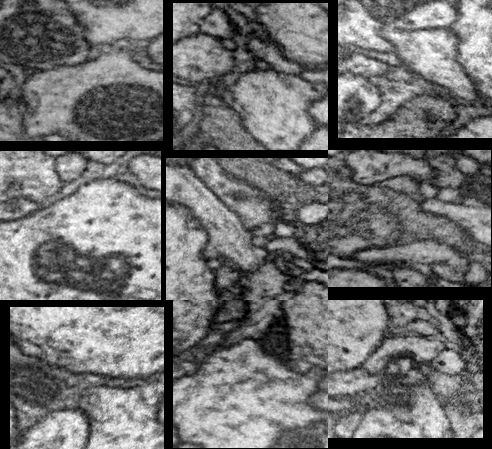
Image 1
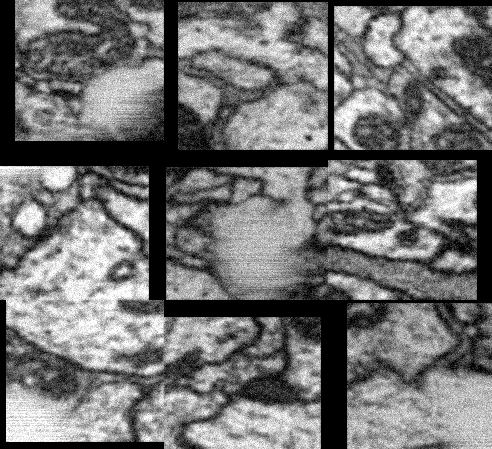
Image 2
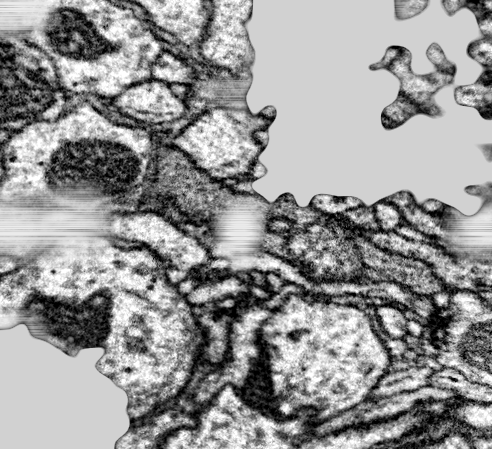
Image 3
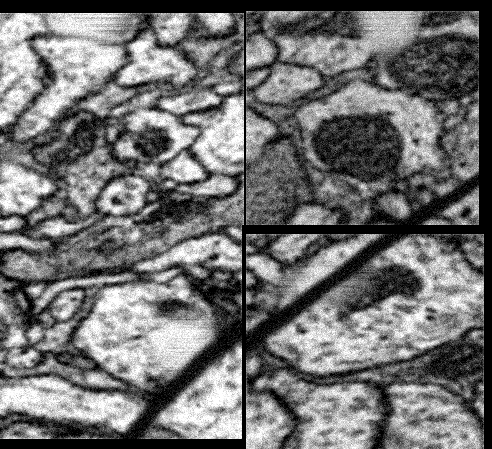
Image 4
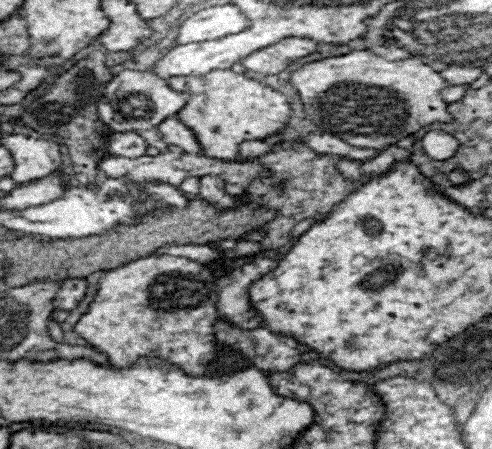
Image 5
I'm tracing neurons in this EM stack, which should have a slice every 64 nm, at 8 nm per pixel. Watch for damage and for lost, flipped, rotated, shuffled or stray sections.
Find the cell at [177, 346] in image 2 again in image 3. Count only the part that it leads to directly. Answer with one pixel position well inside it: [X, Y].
[84, 328]

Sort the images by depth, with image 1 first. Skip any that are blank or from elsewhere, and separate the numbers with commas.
1, 3, 4, 5, 2

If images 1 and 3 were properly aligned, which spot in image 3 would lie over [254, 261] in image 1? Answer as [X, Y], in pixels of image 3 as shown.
[226, 282]

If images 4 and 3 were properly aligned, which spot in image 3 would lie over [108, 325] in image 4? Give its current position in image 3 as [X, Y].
[364, 346]

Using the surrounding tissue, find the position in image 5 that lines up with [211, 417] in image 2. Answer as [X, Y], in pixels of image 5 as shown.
[276, 398]

